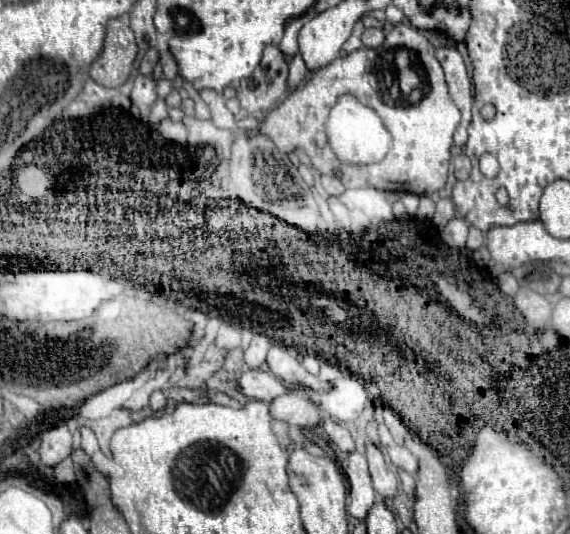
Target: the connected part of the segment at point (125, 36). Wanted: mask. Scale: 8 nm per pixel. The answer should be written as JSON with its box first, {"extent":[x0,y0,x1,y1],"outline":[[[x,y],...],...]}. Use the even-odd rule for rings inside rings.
{"extent":[89,18,137,86],"outline":[[[119,18],[109,20],[103,52],[89,68],[89,76],[101,86],[121,86],[131,74],[133,60],[137,56],[137,44],[131,28]]]}

